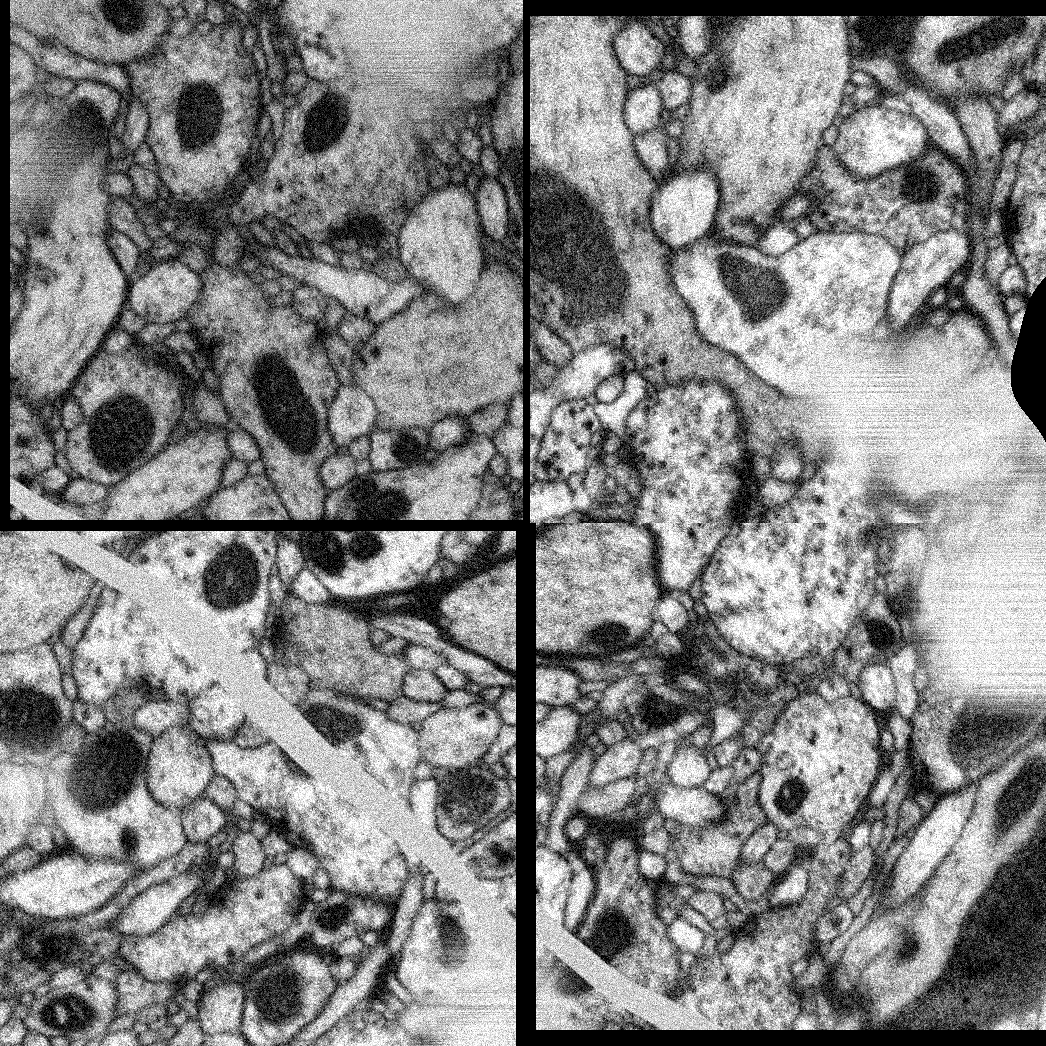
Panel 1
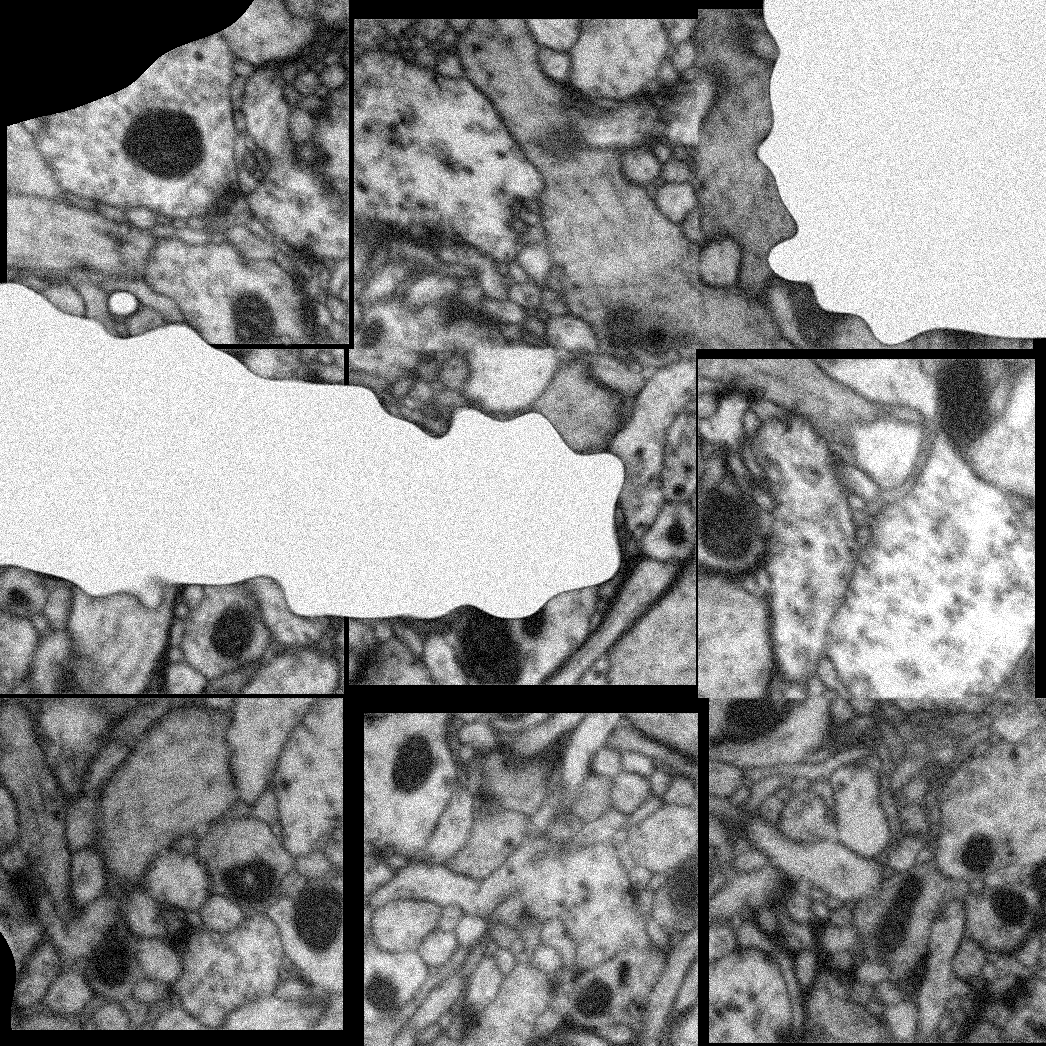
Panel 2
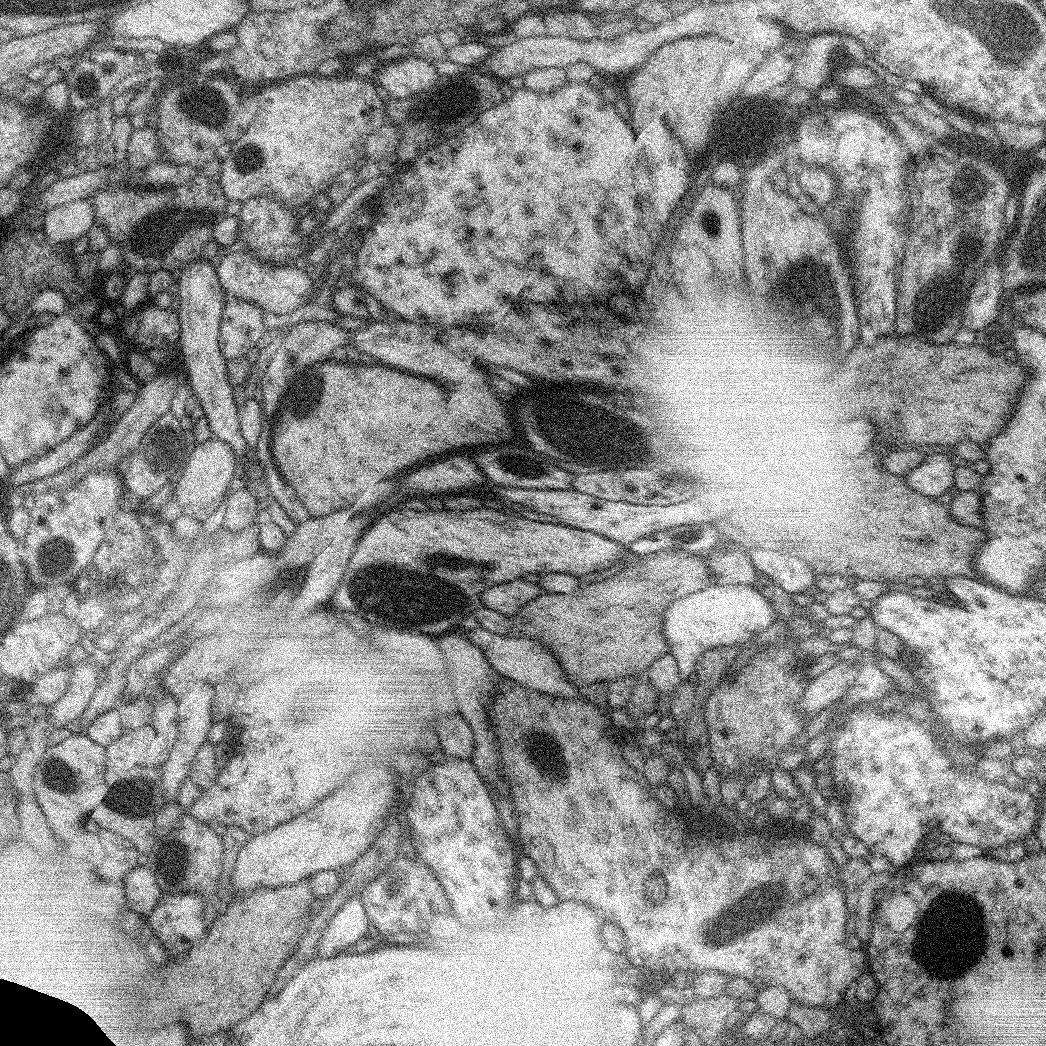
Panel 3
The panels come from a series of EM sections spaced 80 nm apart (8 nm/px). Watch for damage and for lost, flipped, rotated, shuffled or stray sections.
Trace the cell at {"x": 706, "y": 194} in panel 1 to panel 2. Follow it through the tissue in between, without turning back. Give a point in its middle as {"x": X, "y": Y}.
{"x": 717, "y": 264}

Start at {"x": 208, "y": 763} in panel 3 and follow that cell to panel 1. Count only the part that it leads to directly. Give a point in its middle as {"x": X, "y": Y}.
{"x": 153, "y": 717}

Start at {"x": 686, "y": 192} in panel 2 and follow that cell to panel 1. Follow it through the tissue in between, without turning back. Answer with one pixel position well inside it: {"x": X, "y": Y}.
{"x": 642, "y": 107}

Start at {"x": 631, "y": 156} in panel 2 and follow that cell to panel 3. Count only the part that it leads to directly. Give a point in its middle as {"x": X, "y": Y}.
{"x": 964, "y": 509}

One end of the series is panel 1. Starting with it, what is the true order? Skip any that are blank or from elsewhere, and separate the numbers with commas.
1, 2, 3

